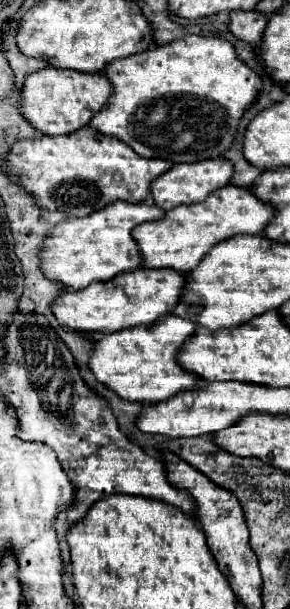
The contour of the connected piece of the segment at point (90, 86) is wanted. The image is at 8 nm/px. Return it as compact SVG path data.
M45 67L25 77L21 87L21 115L33 129L45 135L67 135L89 123L109 99L111 85L105 75L89 75L69 69Z

